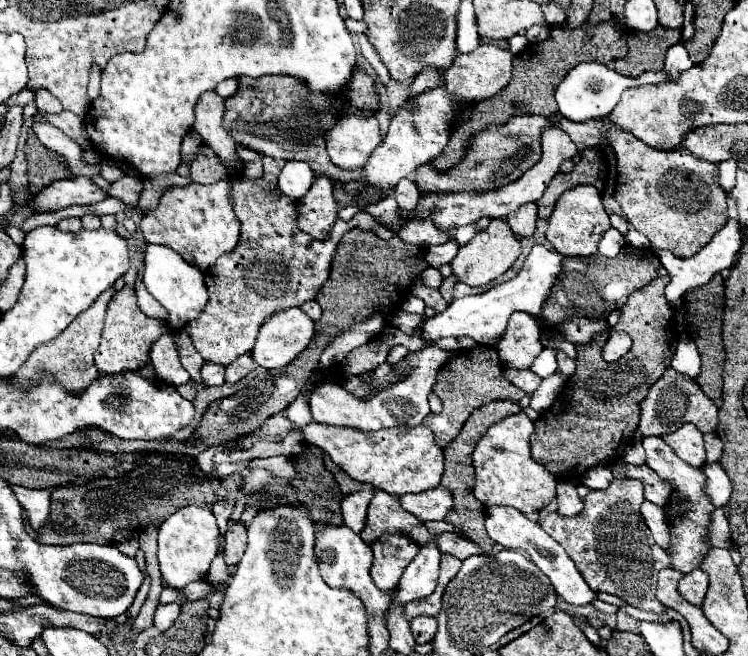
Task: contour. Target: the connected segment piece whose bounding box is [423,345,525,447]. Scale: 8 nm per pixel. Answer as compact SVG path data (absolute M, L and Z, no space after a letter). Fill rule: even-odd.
M477 345L473 349L463 349L459 355L453 355L439 371L437 383L433 387L433 393L443 401L443 411L439 415L427 415L423 423L433 431L435 441L439 447L447 447L465 425L467 417L481 405L497 401L497 399L511 399L521 401L525 391L515 387L505 375L503 365L499 361L499 355L495 349Z

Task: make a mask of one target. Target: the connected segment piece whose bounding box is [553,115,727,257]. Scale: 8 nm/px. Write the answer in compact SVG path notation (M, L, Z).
M555 115L553 123L573 139L579 151L595 147L595 141L601 141L605 131L617 153L615 199L623 207L627 221L641 231L653 247L669 249L675 257L693 257L727 223L727 195L717 183L719 169L715 163L687 149L655 151L633 135L609 125L607 119L573 123Z

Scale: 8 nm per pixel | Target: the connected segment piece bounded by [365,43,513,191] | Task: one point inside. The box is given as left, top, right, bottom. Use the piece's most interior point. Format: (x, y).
(415, 137)

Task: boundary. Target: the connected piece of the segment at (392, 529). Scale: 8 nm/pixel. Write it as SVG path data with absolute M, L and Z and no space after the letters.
M375 491L375 495L369 503L367 525L361 533L361 539L367 545L373 545L383 535L393 535L393 533L407 535L419 547L433 541L433 535L427 531L425 523L419 521L409 511L405 511L397 497L385 493L385 491Z

